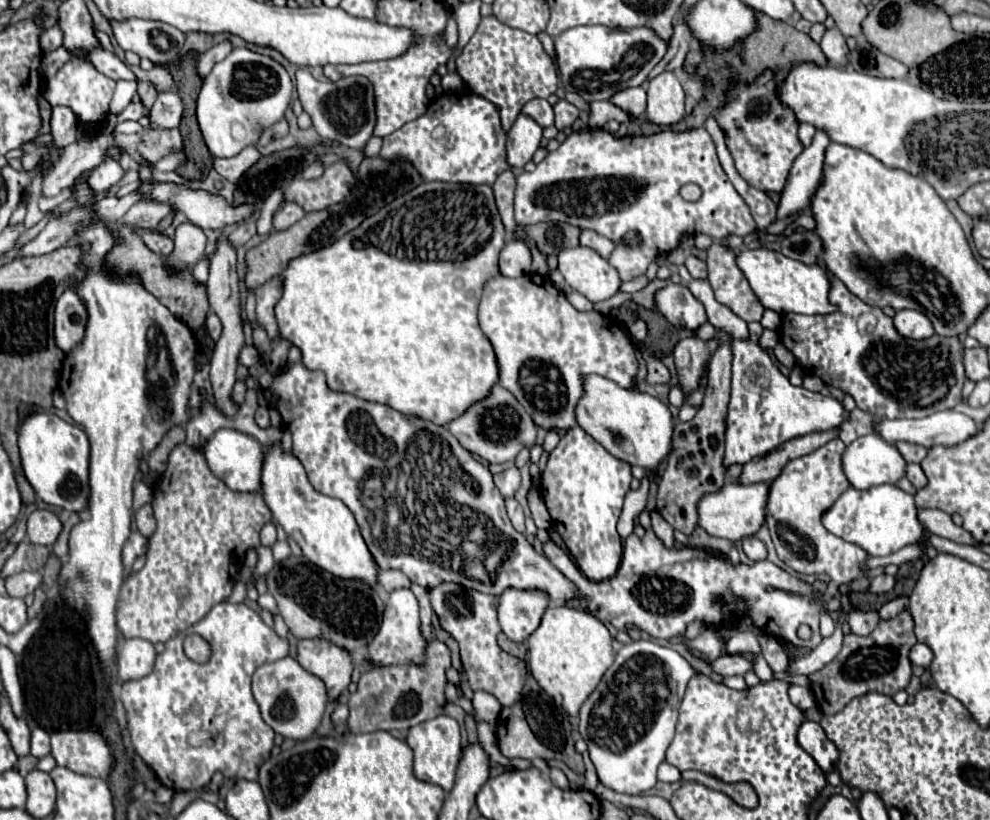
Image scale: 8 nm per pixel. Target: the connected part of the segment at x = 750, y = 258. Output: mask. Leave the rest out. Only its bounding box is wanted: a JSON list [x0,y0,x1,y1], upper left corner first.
[737,247,837,315]

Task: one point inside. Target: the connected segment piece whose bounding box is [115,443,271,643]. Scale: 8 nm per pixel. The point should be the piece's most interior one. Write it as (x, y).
(204, 529)

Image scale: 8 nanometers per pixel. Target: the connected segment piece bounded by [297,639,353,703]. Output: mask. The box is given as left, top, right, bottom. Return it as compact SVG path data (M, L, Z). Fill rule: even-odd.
M313 639L313 641L299 641L299 655L297 661L301 667L319 677L325 683L327 699L333 703L339 699L343 691L347 691L351 683L351 655L345 649L337 649L329 645L329 641Z

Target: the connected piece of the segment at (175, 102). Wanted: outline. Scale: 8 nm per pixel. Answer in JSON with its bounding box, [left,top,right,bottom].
[151,91,183,127]

